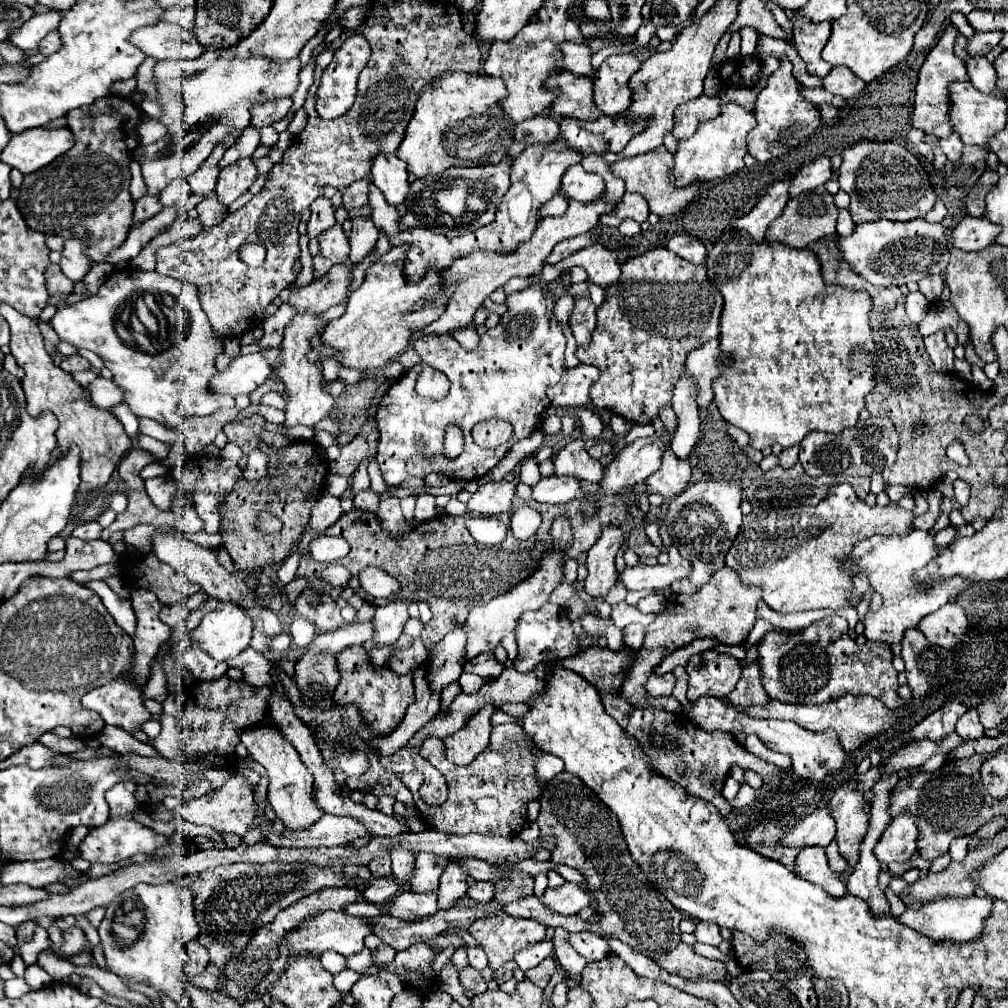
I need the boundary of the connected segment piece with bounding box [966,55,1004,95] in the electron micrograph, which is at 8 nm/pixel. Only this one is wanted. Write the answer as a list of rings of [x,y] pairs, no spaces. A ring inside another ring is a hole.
[[[984,55],[970,57],[966,61],[966,71],[968,71],[968,77],[970,77],[970,81],[972,81],[972,85],[976,89],[982,89],[984,93],[998,91],[1000,95],[1004,95],[1004,91],[1000,91],[996,87],[996,71],[994,71],[992,63]]]

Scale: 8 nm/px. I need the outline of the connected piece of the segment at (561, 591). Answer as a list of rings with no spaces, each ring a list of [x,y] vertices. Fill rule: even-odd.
[[[558,585],[558,589],[554,589],[554,593],[550,595],[550,601],[552,603],[558,603],[558,605],[564,605],[574,593],[576,591],[574,591],[572,585]]]

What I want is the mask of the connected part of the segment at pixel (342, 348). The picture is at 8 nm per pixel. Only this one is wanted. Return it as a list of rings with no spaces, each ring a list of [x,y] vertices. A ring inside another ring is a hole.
[[[394,247],[386,255],[382,255],[366,273],[364,283],[356,289],[348,301],[346,313],[328,323],[322,331],[322,343],[334,351],[340,351],[336,359],[350,369],[376,369],[384,367],[388,361],[396,359],[402,351],[408,349],[414,331],[432,323],[446,307],[446,299],[450,297],[452,289],[442,289],[442,273],[426,273],[426,277],[418,283],[406,283],[402,273],[402,261],[398,253],[404,253],[406,247]],[[426,299],[426,307],[420,313],[408,313],[410,307],[418,301]]]

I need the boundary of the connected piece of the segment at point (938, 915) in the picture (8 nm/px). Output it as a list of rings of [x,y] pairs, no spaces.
[[[944,897],[938,901],[930,901],[924,903],[922,909],[918,911],[904,911],[898,921],[904,923],[906,927],[930,937],[934,943],[942,943],[942,941],[972,941],[976,939],[982,929],[984,929],[984,919],[990,915],[992,911],[992,897],[964,897],[964,899],[954,899],[954,897]]]

